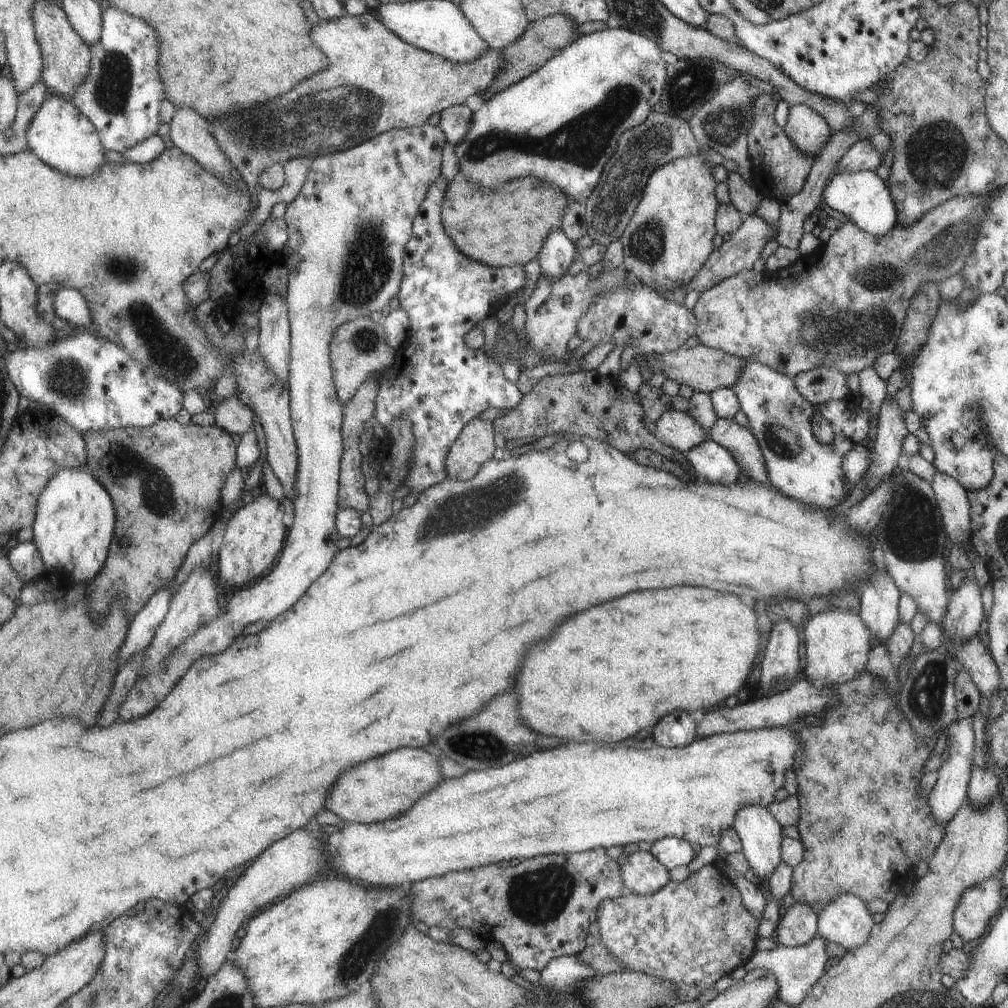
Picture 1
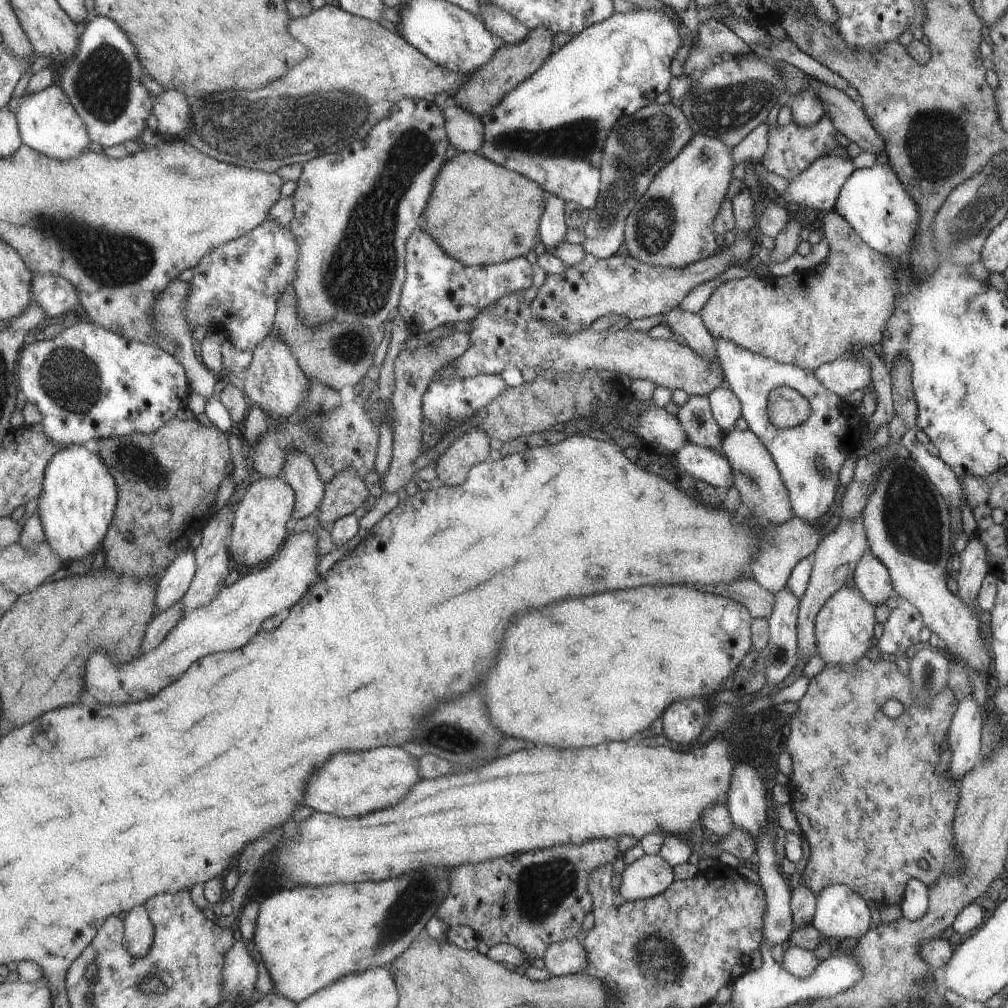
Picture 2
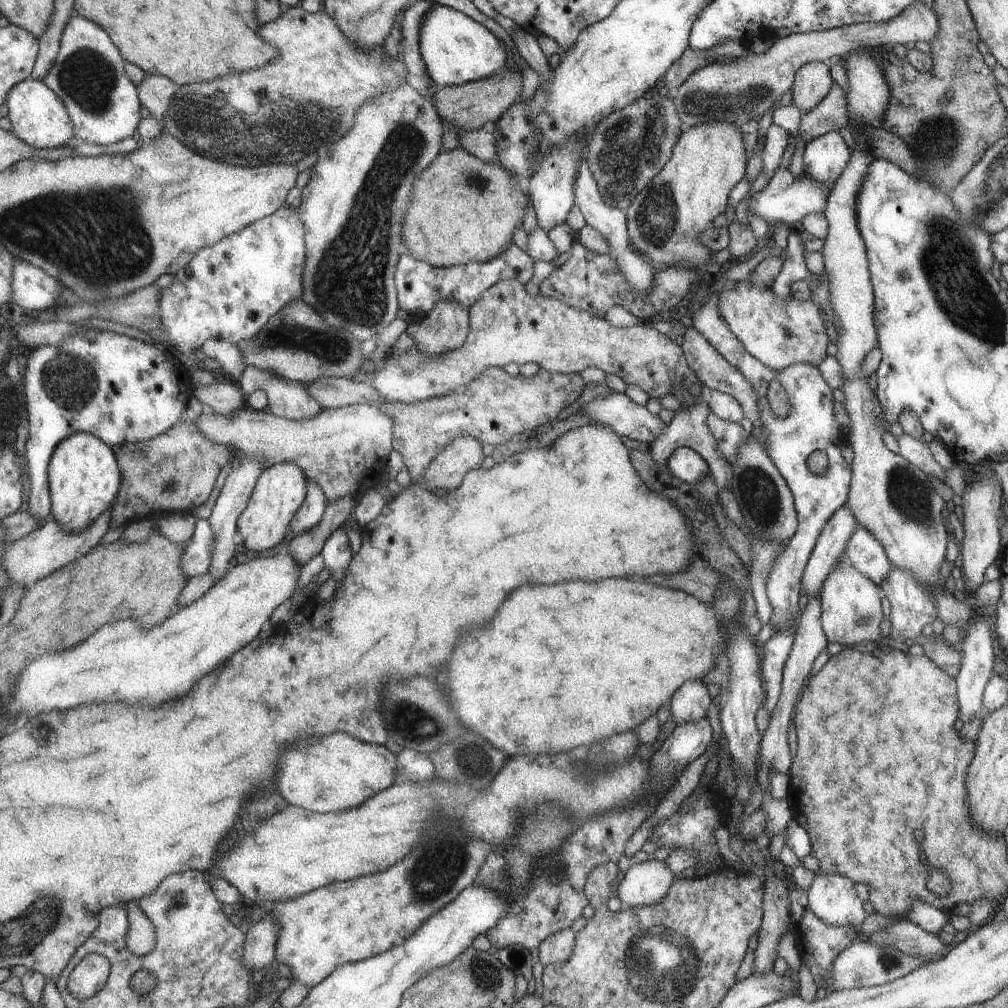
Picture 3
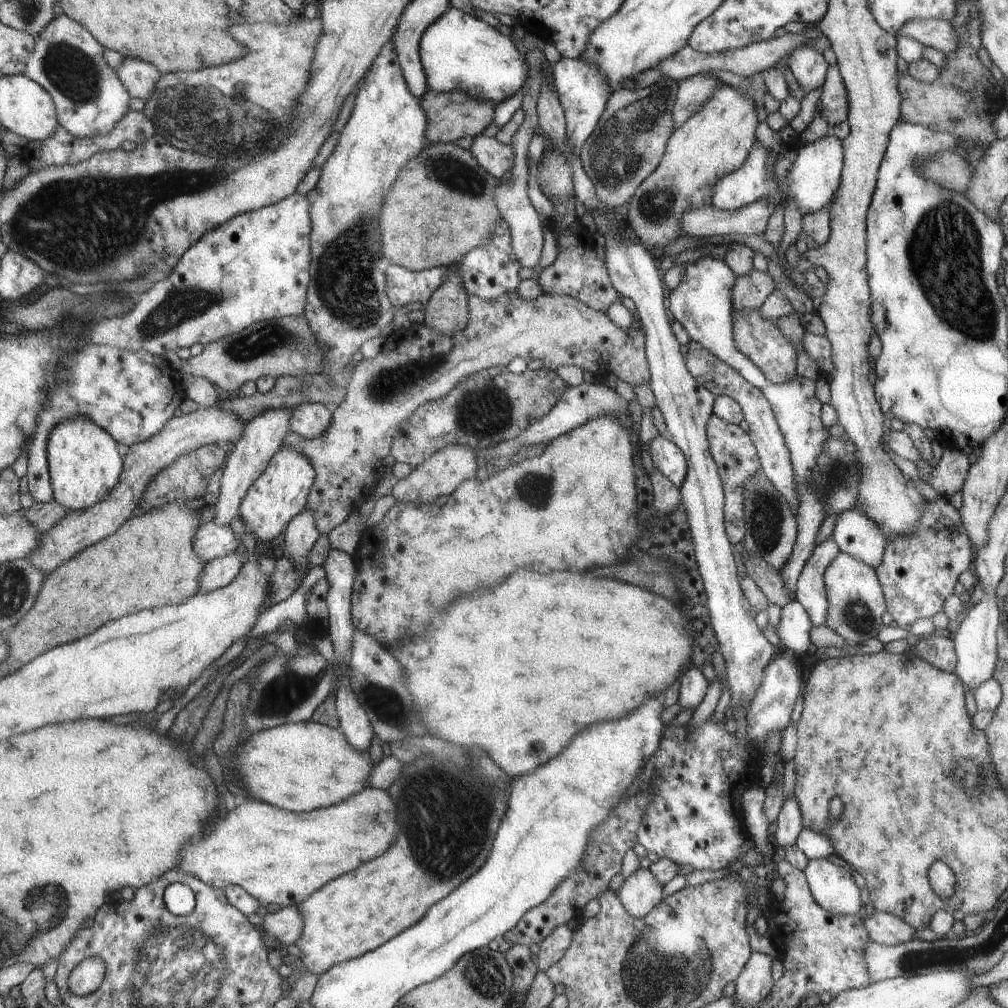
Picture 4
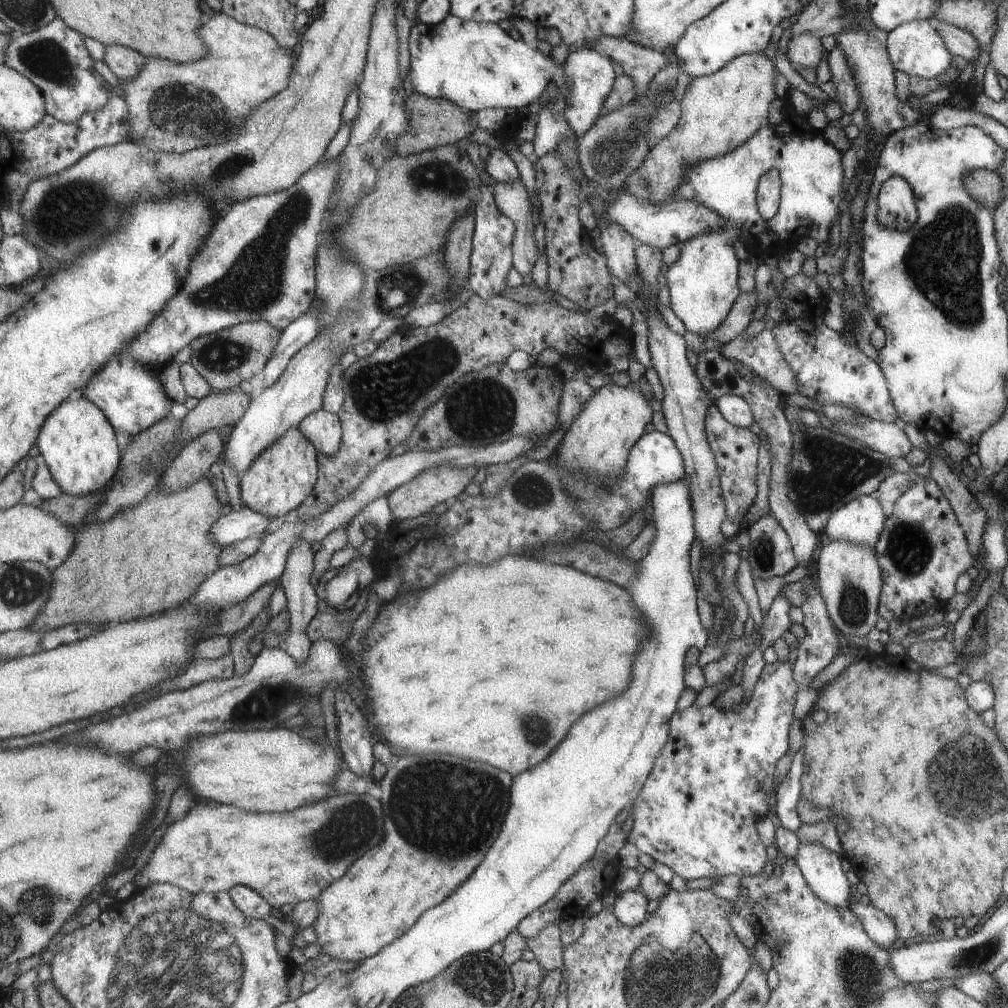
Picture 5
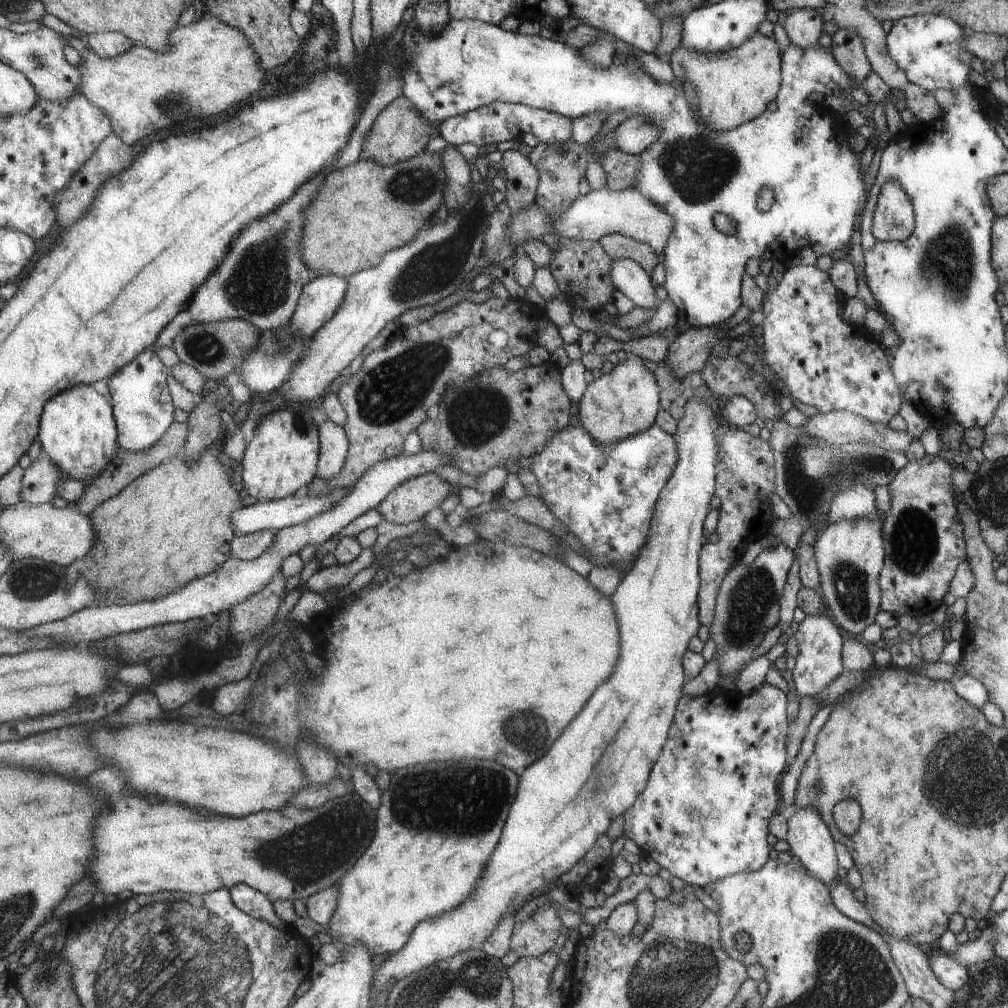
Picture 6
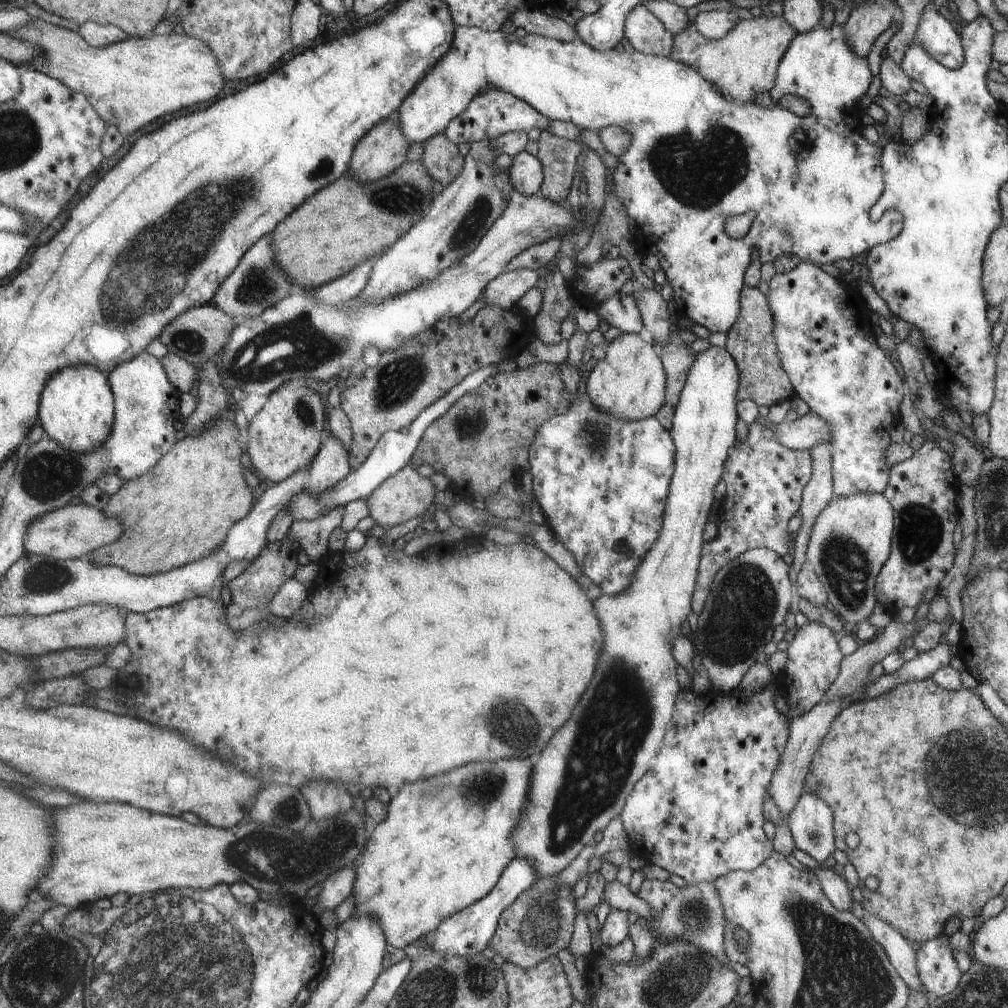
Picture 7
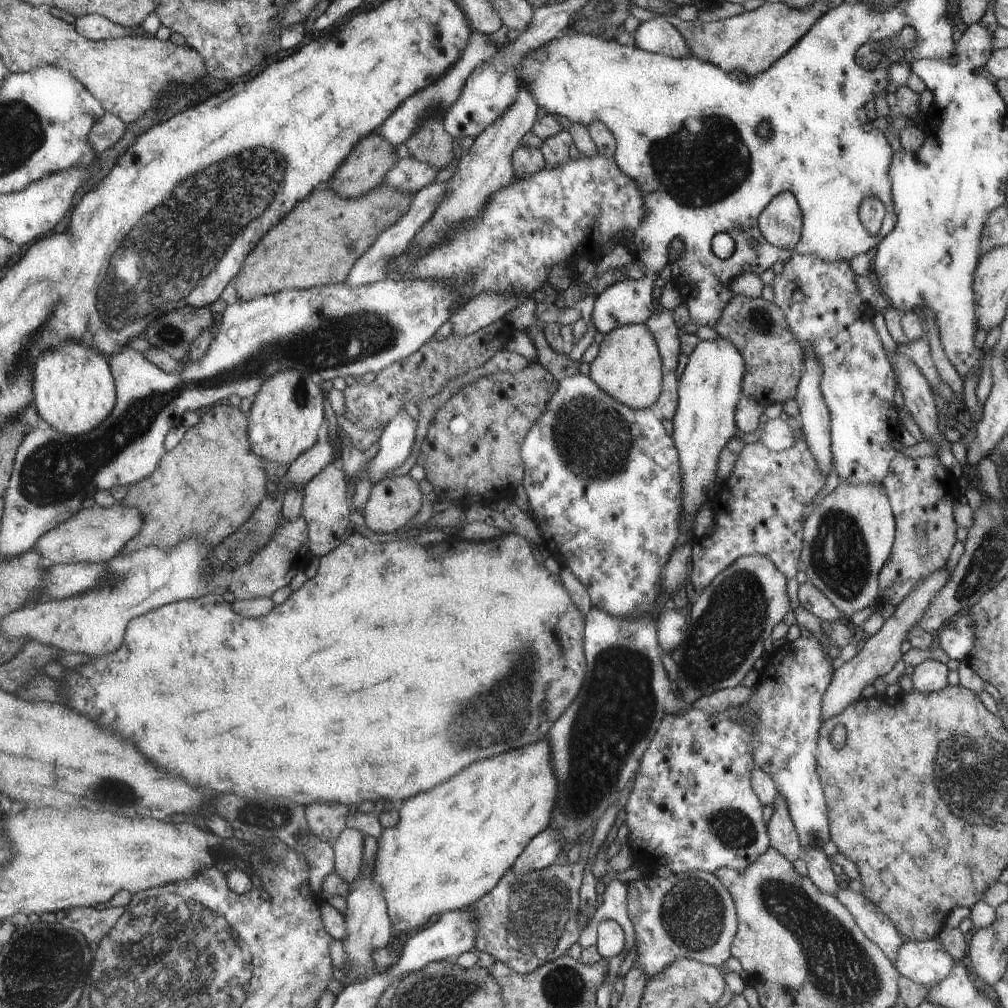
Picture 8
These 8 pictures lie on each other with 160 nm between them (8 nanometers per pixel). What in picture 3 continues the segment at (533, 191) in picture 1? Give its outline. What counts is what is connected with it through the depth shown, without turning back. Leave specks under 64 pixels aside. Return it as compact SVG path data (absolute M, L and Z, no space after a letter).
M461 146L441 151L440 156L414 179L410 199L413 200L413 210L406 209L405 224L402 223L403 249L432 267L467 265L469 261L482 263L503 253L510 242L513 242L513 228L521 225L523 210L529 199L524 193L524 182L510 174L495 163L483 162L475 155L470 155Z

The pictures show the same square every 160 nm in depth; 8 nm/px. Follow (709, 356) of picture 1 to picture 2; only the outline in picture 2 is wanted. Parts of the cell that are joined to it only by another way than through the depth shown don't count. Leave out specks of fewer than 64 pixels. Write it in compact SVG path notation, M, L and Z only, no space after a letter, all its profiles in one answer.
M507 293L491 305L483 307L473 318L470 345L453 360L451 370L457 377L474 377L480 374L500 373L511 366L525 369L547 370L558 373L581 373L589 369L624 374L630 379L642 378L675 390L683 390L688 396L707 396L726 382L719 360L707 360L687 345L669 339L653 340L647 332L617 330L604 336L591 328L565 335L554 333L552 327L532 317L532 309L523 302L523 294Z

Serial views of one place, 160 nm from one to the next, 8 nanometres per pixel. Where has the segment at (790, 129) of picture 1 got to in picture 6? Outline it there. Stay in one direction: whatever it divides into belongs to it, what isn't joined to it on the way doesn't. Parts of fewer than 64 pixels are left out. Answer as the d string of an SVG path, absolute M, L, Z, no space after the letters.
M792 9L782 24L791 45L808 49L821 36L822 18L815 9Z

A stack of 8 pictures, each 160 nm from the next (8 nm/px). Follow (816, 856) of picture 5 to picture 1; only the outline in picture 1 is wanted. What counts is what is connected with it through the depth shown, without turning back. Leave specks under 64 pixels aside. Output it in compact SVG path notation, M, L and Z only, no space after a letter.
M840 894L817 914L816 934L843 948L856 949L871 934L871 914L866 904L852 894Z

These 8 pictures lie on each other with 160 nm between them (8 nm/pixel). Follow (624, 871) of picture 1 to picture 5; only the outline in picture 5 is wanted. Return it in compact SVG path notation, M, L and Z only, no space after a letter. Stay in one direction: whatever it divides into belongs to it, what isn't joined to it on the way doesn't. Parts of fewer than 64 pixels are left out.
M640 888L623 891L614 900L614 914L621 925L632 927L641 924L647 917L647 902Z

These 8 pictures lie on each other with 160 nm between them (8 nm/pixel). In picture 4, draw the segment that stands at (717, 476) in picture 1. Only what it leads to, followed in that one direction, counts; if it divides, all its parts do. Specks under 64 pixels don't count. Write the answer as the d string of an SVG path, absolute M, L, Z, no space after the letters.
M658 434L649 444L649 455L655 470L661 471L679 489L687 474L685 454L680 447Z

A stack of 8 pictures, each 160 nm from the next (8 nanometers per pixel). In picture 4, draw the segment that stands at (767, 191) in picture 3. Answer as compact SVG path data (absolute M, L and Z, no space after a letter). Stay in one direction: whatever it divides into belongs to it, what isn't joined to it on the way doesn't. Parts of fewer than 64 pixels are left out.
M760 198L732 211L722 211L712 204L695 209L686 209L682 215L683 235L701 238L703 236L723 236L723 234L761 234L765 230L767 218L778 204L771 199Z

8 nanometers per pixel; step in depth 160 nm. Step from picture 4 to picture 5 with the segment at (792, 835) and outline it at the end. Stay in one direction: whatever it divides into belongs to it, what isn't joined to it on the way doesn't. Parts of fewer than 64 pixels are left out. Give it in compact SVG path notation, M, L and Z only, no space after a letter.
M800 747L792 756L789 770L773 796L773 819L777 825L791 832L795 832L802 825L796 806L800 797L800 776L803 768L802 747Z

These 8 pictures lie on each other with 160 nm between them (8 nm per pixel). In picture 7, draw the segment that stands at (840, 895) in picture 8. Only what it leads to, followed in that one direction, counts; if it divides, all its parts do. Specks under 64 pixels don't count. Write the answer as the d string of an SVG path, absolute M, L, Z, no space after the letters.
M864 912L862 920L872 937L884 947L890 962L896 967L897 974L904 979L909 990L923 993L929 1001L932 1001L934 994L924 987L917 974L915 945L906 941L895 927L881 922L879 918L875 918L875 915Z

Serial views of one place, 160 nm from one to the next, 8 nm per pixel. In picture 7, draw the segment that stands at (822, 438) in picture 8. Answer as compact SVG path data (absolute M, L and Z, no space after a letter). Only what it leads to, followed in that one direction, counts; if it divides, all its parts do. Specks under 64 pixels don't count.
M828 443L815 445L811 450L812 474L804 486L800 500L800 525L796 531L796 542L808 541L811 527L817 515L834 498L832 493L832 457Z

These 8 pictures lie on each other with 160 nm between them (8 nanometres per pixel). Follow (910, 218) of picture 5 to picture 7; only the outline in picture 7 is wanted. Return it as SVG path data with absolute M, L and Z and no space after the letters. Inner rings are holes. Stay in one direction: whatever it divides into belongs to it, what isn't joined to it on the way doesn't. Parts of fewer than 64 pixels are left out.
M833 21L830 28L815 25L809 32L795 34L789 41L788 48L781 57L779 66L776 70L774 85L769 90L773 108L765 108L757 103L735 103L722 95L720 91L705 79L698 71L690 66L685 66L680 62L675 62L667 57L657 55L644 55L635 51L629 54L617 53L614 49L599 52L593 47L586 45L578 36L569 42L542 37L541 35L526 33L523 37L517 37L513 33L505 34L500 29L496 31L486 31L481 27L468 27L456 25L456 30L452 36L452 44L448 52L444 54L435 64L424 74L424 77L416 84L415 88L407 97L403 104L394 113L408 141L411 143L422 142L432 137L434 134L441 133L448 122L463 113L468 108L473 98L487 89L499 89L508 92L517 98L523 99L529 106L532 106L539 114L546 116L551 121L569 121L580 129L598 130L607 125L617 125L625 129L630 136L628 149L617 158L616 168L611 172L611 192L622 202L628 216L630 233L633 236L633 244L642 253L654 254L658 260L661 279L666 279L671 285L674 300L677 304L678 314L681 318L690 319L694 324L705 326L711 333L727 332L736 322L740 314L740 290L743 288L743 273L749 260L751 260L751 250L757 248L760 264L775 260L777 256L789 254L797 256L800 261L807 260L814 265L833 264L834 261L842 261L857 256L860 252L871 249L872 246L886 243L889 239L901 235L904 218L898 210L891 210L889 220L885 216L879 217L874 223L868 218L868 210L879 198L884 188L883 170L880 167L881 148L867 143L861 135L861 130L866 121L863 110L858 100L863 96L871 82L871 73L866 58L858 57L848 46L844 39L842 24ZM785 94L795 94L804 98L810 106L809 114L799 117L789 110L777 104L777 100ZM751 213L752 221L749 230L741 239L732 239L723 232L723 223L727 217Z

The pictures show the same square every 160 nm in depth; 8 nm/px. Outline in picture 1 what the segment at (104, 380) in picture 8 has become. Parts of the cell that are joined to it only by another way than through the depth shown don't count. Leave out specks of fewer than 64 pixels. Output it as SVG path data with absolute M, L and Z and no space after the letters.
M88 464L83 467L64 467L48 482L38 502L36 521L33 526L33 540L42 552L43 560L55 576L69 574L71 580L84 583L85 588L100 576L108 561L109 549L115 537L117 522L116 503L105 485L92 473Z

